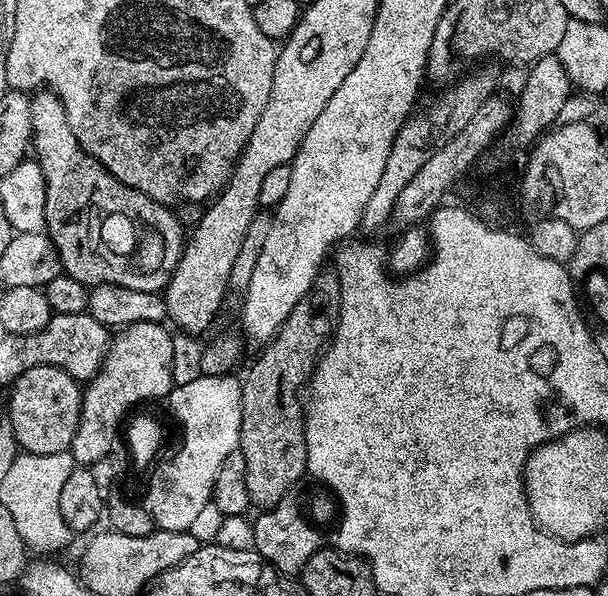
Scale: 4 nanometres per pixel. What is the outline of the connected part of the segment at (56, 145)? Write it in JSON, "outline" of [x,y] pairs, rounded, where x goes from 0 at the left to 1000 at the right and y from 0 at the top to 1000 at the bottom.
{"outline":[[[67,149],[49,164],[53,252],[61,252],[58,272],[67,280],[74,299],[74,376],[72,386],[87,403],[87,414],[100,435],[100,453],[123,471],[141,478],[173,477],[207,482],[212,487],[270,490],[278,477],[299,419],[308,406],[298,374],[270,341],[245,334],[232,320],[202,310],[153,262],[143,258],[123,230],[110,203],[110,190],[100,164],[84,151]]]}

